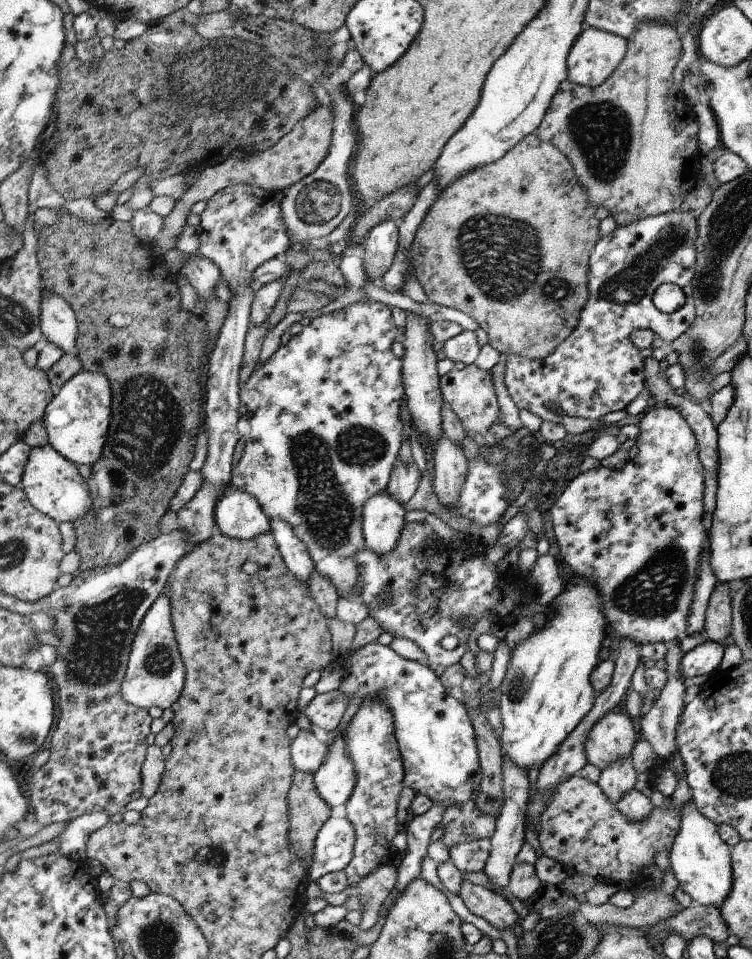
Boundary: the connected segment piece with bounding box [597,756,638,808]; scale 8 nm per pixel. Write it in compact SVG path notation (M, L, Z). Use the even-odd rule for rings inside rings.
M630 756L601 771L597 783L617 808L623 797L634 789L637 774Z

